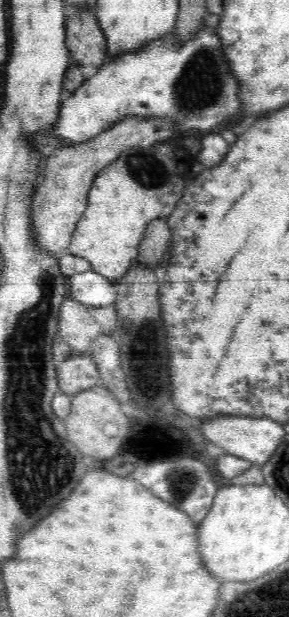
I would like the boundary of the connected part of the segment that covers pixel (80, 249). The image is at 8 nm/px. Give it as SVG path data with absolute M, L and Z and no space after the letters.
M171 141L125 149L117 161L96 175L87 196L87 207L77 222L67 253L86 259L93 271L112 281L118 281L129 271L150 221L165 219L177 205L184 189L187 189L187 181L179 177L179 145L169 145Z

